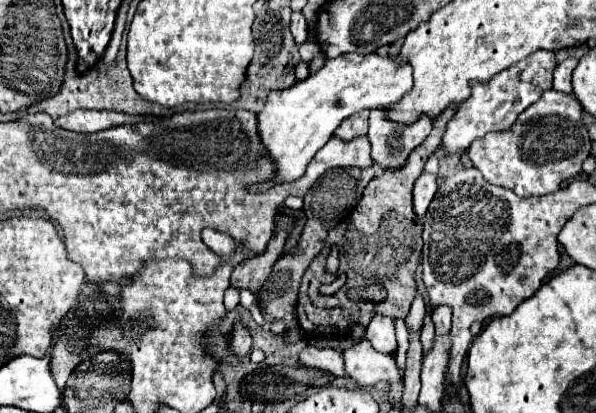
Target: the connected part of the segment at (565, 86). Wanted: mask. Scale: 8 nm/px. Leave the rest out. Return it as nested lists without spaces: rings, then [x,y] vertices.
[[[567,58],[567,60],[563,60],[563,62],[555,68],[555,74],[553,74],[553,90],[565,92],[565,94],[573,94],[571,72],[575,70],[577,62],[579,62],[577,58]]]

